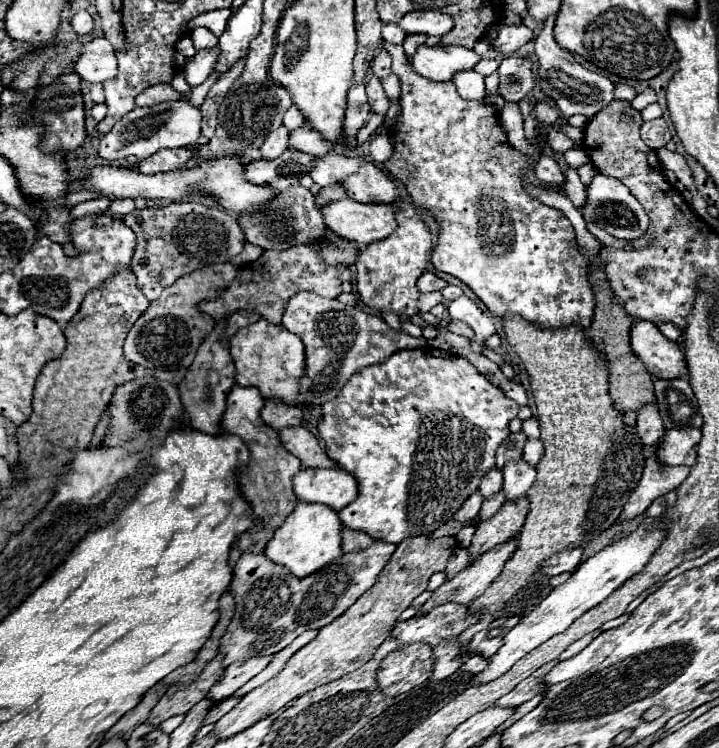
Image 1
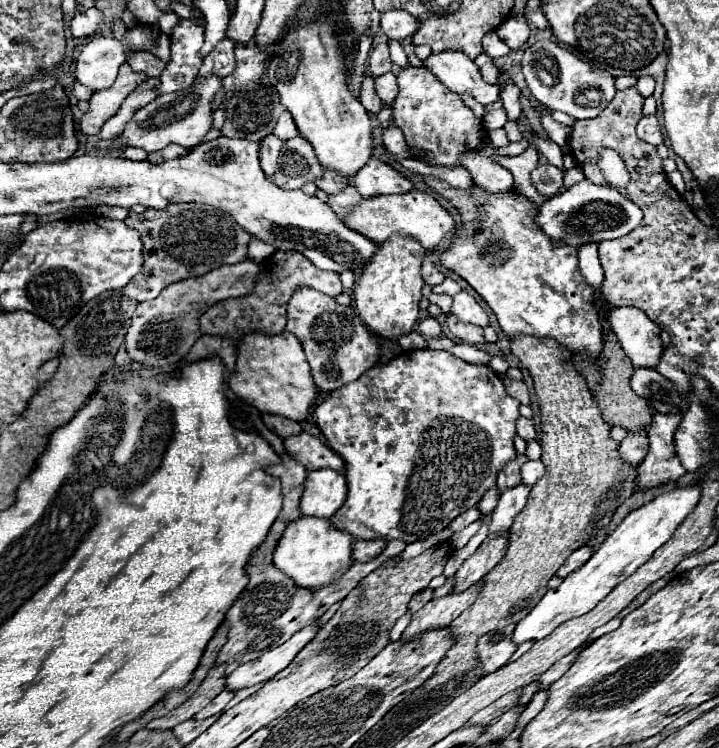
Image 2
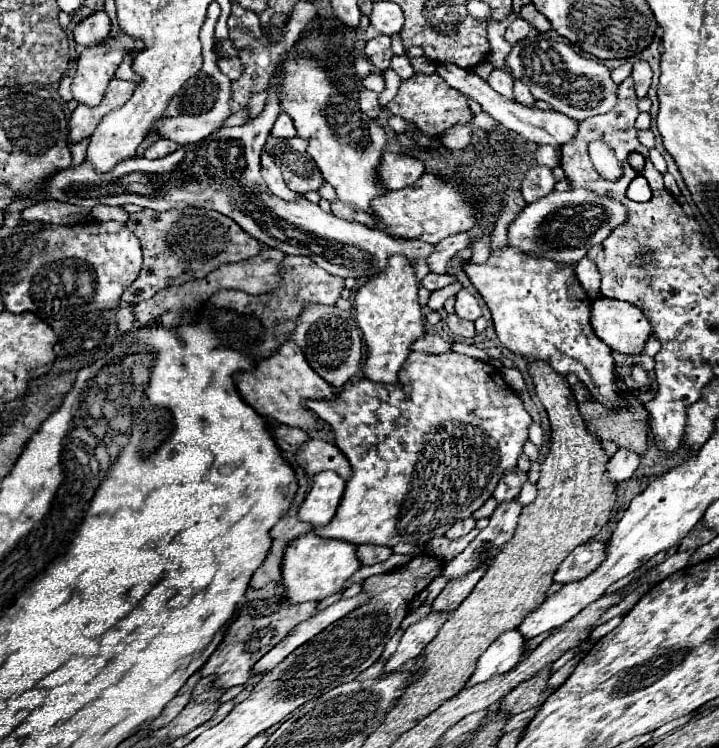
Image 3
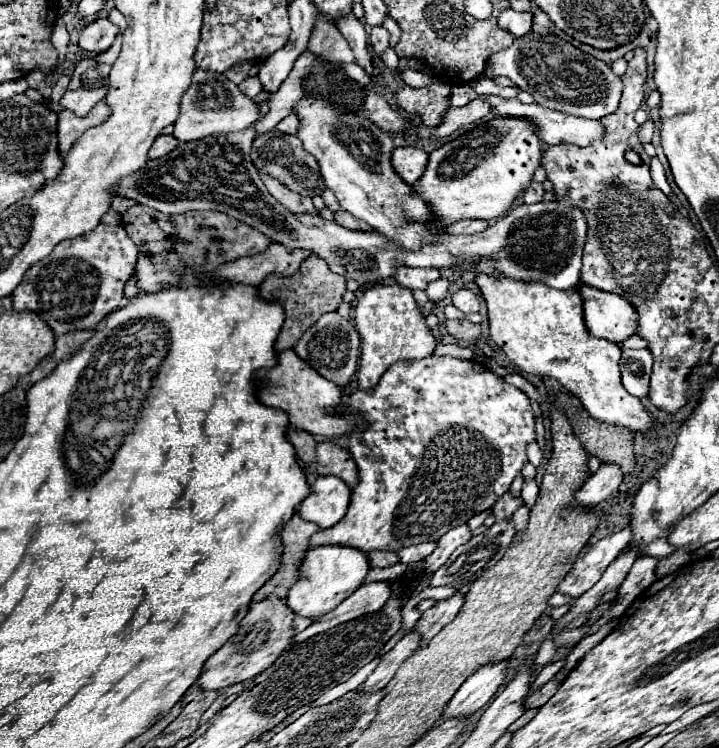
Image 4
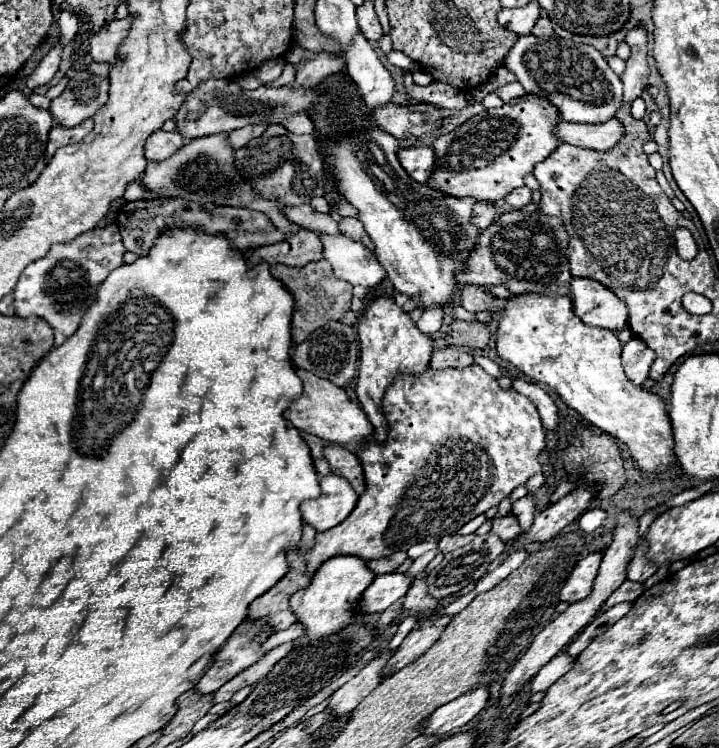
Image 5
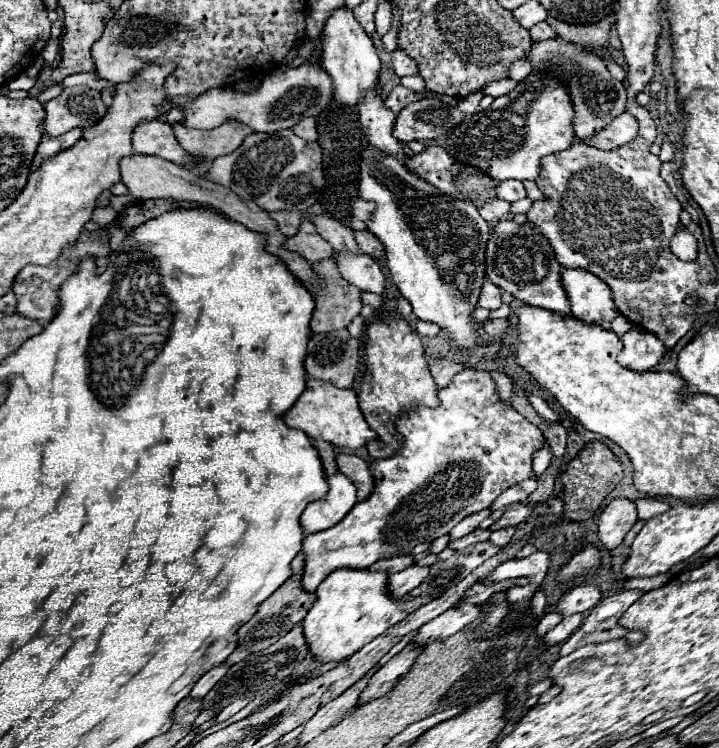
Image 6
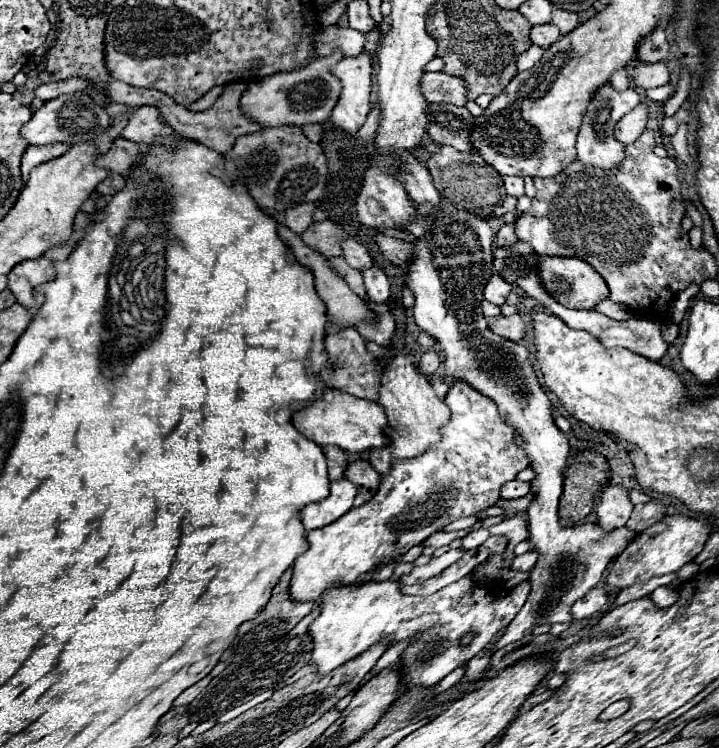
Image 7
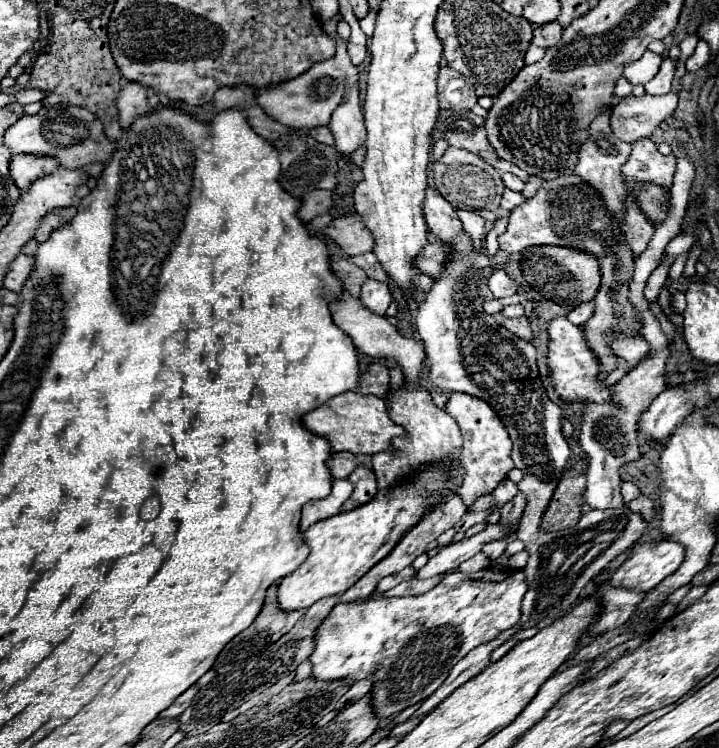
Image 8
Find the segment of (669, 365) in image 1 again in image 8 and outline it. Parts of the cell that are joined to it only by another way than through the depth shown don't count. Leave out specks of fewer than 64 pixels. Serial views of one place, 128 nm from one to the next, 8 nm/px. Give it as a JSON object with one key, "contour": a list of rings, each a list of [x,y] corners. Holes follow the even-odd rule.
{"contour":[[[532,246],[524,252],[522,270],[528,284],[538,290],[546,300],[568,308],[576,308],[582,302],[590,302],[600,288],[598,260],[590,258],[590,254],[584,254],[580,250],[570,250],[562,246]]]}

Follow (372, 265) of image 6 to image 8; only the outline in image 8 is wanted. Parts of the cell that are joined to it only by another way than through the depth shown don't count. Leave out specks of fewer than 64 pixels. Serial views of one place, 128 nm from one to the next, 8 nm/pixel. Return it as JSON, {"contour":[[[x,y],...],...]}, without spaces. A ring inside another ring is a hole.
{"contour":[[[368,278],[362,286],[362,294],[360,294],[360,300],[362,304],[376,312],[376,314],[386,314],[386,308],[390,306],[392,302],[392,296],[390,296],[390,290],[388,290],[388,284],[382,284],[382,282],[376,282],[374,278]]]}

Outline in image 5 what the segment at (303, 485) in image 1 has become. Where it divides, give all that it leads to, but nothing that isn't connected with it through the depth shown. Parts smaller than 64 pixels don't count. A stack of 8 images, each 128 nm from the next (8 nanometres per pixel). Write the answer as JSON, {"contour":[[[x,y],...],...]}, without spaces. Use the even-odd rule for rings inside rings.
{"contour":[[[336,474],[322,476],[320,490],[322,494],[318,498],[300,504],[300,512],[302,520],[314,526],[316,532],[326,532],[348,518],[358,502],[358,496],[346,478]]]}

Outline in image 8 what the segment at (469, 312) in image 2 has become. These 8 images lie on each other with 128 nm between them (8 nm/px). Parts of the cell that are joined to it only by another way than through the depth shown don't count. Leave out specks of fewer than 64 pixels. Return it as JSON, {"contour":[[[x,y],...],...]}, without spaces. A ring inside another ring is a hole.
{"contour":[[[494,268],[492,276],[488,278],[488,286],[490,286],[490,292],[494,294],[494,298],[512,296],[516,292],[516,284],[510,280],[510,276],[502,268]]]}

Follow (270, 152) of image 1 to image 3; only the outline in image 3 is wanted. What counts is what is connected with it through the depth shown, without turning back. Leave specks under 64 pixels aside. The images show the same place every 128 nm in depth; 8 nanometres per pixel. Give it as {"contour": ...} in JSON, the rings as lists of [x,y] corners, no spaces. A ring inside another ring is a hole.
{"contour":[[[262,152],[262,178],[264,178],[264,182],[268,184],[268,188],[276,194],[276,196],[280,196],[280,198],[284,198],[284,200],[294,200],[298,194],[294,194],[286,184],[284,184],[284,180],[282,180],[282,174],[280,174],[280,168],[274,164],[274,160],[272,160],[272,156],[268,154],[268,152]]]}

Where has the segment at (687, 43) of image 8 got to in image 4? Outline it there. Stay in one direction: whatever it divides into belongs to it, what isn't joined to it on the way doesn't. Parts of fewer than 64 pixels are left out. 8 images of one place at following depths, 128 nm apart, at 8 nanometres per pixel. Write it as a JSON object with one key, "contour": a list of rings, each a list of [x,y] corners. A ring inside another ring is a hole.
{"contour":[[[486,96],[492,112],[496,116],[508,116],[508,118],[528,118],[528,122],[532,122],[538,128],[540,134],[540,142],[544,144],[576,144],[576,146],[590,146],[594,140],[604,136],[604,128],[598,120],[586,120],[586,118],[578,118],[578,116],[570,116],[570,114],[562,114],[556,112],[552,108],[544,108],[540,104],[522,104],[516,98],[514,100],[506,100],[500,96]]]}

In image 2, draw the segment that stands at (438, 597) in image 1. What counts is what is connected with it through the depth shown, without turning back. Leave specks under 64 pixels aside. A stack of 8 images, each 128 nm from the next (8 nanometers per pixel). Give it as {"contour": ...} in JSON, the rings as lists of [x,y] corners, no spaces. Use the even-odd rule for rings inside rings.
{"contour":[[[484,580],[472,584],[468,590],[460,592],[460,594],[446,594],[442,598],[430,600],[426,602],[418,612],[412,614],[412,620],[408,624],[408,628],[404,630],[402,638],[406,642],[418,638],[420,634],[432,630],[432,628],[446,628],[450,626],[450,622],[462,614],[466,608],[470,608],[474,604],[474,600],[478,598],[478,592],[482,590]]]}

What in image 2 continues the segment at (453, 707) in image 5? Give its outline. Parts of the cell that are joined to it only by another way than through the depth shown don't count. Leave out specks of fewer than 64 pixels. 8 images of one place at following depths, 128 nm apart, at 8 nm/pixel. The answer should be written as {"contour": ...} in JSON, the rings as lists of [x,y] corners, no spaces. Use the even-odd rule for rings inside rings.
{"contour":[[[506,626],[500,630],[492,630],[490,634],[486,634],[478,640],[476,652],[478,652],[478,658],[480,658],[486,674],[504,666],[504,662],[510,658],[512,650],[514,650],[510,634],[512,634],[512,628]]]}

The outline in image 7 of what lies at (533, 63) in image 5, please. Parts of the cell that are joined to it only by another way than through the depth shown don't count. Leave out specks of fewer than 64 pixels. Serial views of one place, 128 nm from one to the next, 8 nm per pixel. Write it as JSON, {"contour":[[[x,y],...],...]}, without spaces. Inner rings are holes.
{"contour":[[[606,82],[604,86],[600,86],[594,96],[590,98],[590,104],[586,108],[586,114],[582,118],[582,126],[580,126],[580,132],[578,132],[578,142],[576,142],[576,150],[578,150],[578,160],[584,162],[584,164],[594,164],[602,170],[610,170],[614,166],[618,166],[624,158],[624,146],[614,138],[614,126],[616,122],[626,114],[630,112],[634,106],[640,104],[640,96],[638,92],[632,88],[632,90],[624,90],[624,92],[618,92],[618,90],[612,90],[612,84]]]}

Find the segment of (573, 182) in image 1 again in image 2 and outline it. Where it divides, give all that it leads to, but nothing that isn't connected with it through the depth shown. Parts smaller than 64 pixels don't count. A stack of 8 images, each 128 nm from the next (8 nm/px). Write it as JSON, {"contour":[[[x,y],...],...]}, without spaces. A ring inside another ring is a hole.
{"contour":[[[532,130],[528,132],[528,136],[530,136],[532,144],[540,150],[540,154],[548,158],[550,164],[554,164],[556,168],[560,168],[562,172],[566,172],[566,170],[564,170],[564,164],[562,164],[562,162],[564,162],[564,154],[562,154],[562,150],[558,148],[558,144],[554,144],[552,140],[542,140],[542,138],[540,138],[536,132],[532,132]]]}

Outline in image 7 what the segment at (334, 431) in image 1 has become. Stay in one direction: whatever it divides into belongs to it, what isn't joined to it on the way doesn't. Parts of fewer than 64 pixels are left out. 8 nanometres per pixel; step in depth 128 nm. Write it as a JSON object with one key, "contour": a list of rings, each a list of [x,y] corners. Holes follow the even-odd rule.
{"contour":[[[454,382],[444,402],[450,408],[450,422],[444,426],[442,440],[436,442],[436,446],[430,446],[424,454],[416,458],[392,462],[392,470],[388,474],[382,474],[380,488],[376,496],[368,500],[368,504],[352,508],[348,514],[344,514],[344,518],[338,518],[336,522],[320,530],[308,532],[310,548],[294,562],[294,576],[290,584],[290,596],[294,600],[318,600],[330,584],[352,584],[362,574],[374,570],[382,558],[396,560],[400,558],[400,554],[416,546],[416,542],[424,542],[430,534],[442,530],[450,522],[464,516],[476,516],[480,510],[494,506],[500,500],[502,484],[516,480],[518,472],[530,466],[528,454],[514,440],[516,428],[504,422],[504,418],[498,414],[498,406],[494,400],[480,394],[478,390],[472,390],[466,382]]]}

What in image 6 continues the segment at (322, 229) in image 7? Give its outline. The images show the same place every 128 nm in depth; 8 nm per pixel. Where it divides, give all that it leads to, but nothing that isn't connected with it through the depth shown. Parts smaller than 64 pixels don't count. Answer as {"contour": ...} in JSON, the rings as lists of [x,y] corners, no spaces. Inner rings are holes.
{"contour":[[[304,220],[300,224],[300,230],[296,236],[292,236],[284,242],[284,248],[298,252],[310,264],[332,258],[332,252],[334,252],[332,246],[324,238],[320,238],[320,234],[316,232],[316,226],[312,226],[312,222],[308,222],[308,220]]]}

